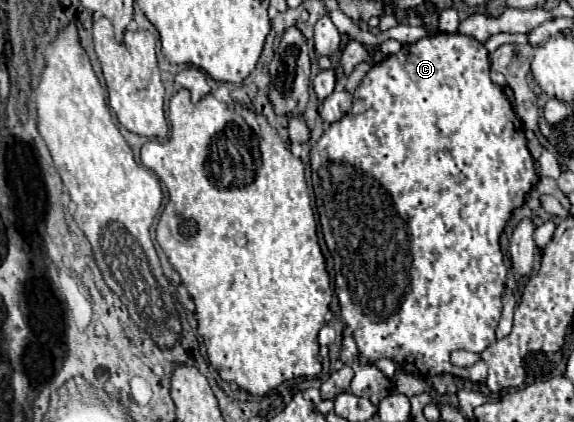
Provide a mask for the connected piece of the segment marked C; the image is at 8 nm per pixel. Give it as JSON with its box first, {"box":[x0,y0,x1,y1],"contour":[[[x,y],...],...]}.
{"box":[310,33,538,383],"contour":[[[434,33],[414,45],[402,47],[402,51],[396,55],[388,55],[382,63],[374,65],[360,81],[358,89],[354,91],[354,105],[350,113],[346,113],[346,117],[342,117],[340,121],[330,123],[320,141],[312,147],[310,167],[322,233],[328,251],[334,257],[334,287],[342,309],[342,321],[352,329],[352,335],[360,349],[360,359],[376,361],[380,357],[390,357],[400,367],[406,367],[406,373],[414,373],[420,377],[426,377],[426,373],[452,373],[472,383],[484,383],[488,369],[482,359],[470,367],[456,367],[450,361],[450,353],[456,349],[482,353],[496,341],[494,331],[500,321],[502,291],[508,271],[503,254],[500,253],[498,239],[512,211],[524,203],[528,191],[534,185],[534,179],[538,179],[534,171],[534,159],[526,147],[524,125],[514,113],[502,87],[490,79],[490,61],[486,47],[472,37],[462,37],[460,33]]]}

